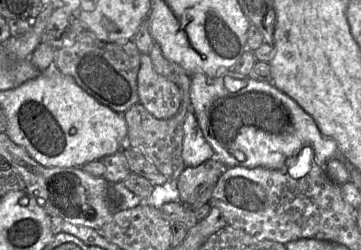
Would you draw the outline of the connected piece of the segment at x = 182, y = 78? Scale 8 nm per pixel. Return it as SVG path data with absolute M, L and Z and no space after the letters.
M157 43L153 45L149 57L155 71L179 87L182 95L181 110L187 112L191 110L190 86L192 74L188 73L180 65L167 59Z

